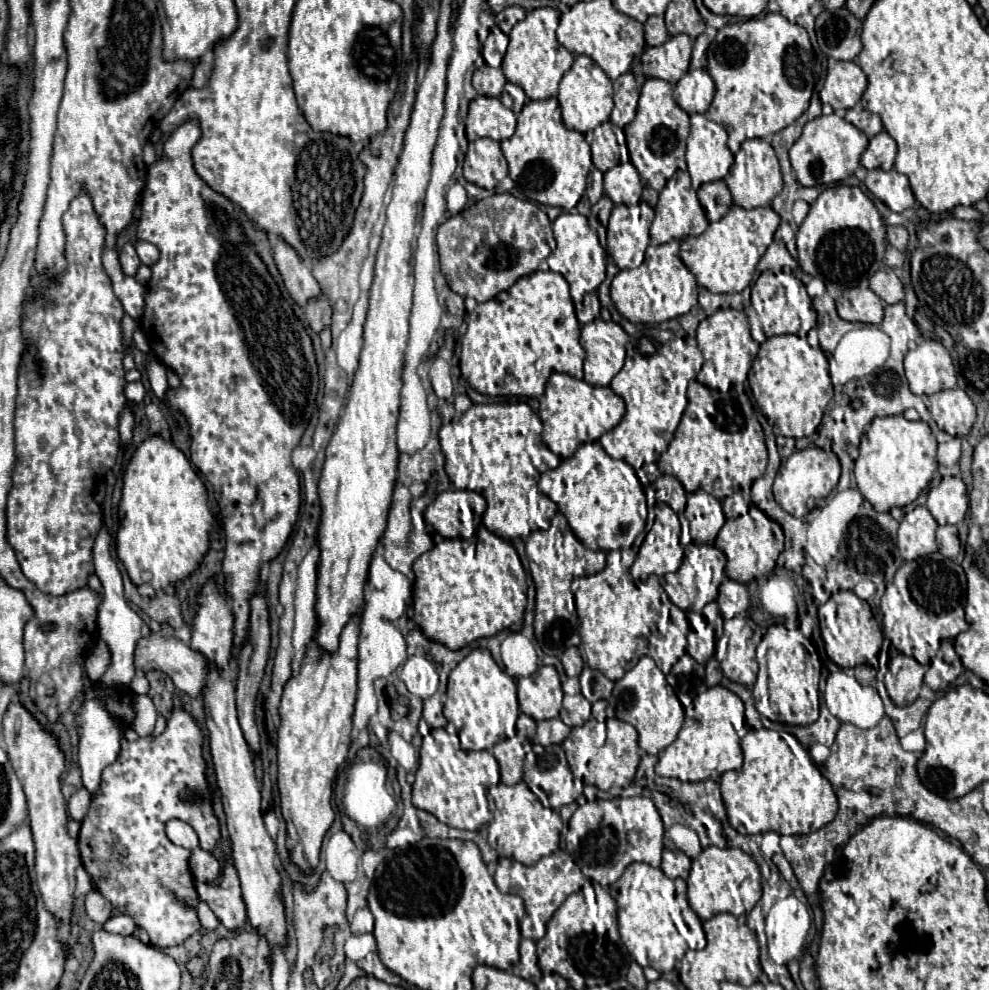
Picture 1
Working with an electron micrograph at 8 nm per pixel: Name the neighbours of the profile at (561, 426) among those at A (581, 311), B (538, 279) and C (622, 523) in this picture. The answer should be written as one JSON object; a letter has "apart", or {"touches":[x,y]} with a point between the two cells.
{"A":"apart","B":{"touches":[559,372]},"C":{"touches":[578,446]}}

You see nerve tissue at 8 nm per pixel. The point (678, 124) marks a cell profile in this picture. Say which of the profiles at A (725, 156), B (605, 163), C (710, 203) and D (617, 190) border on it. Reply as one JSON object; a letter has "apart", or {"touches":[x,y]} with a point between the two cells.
{"A":{"touches":[685,142]},"B":{"touches":[626,144]},"C":"apart","D":{"touches":[637,172]}}

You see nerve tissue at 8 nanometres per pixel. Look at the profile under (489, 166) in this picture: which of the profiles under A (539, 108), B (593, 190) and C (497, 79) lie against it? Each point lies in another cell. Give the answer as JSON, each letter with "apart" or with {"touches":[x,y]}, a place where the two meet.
{"A":{"touches":[504,157]},"B":"apart","C":"apart"}

